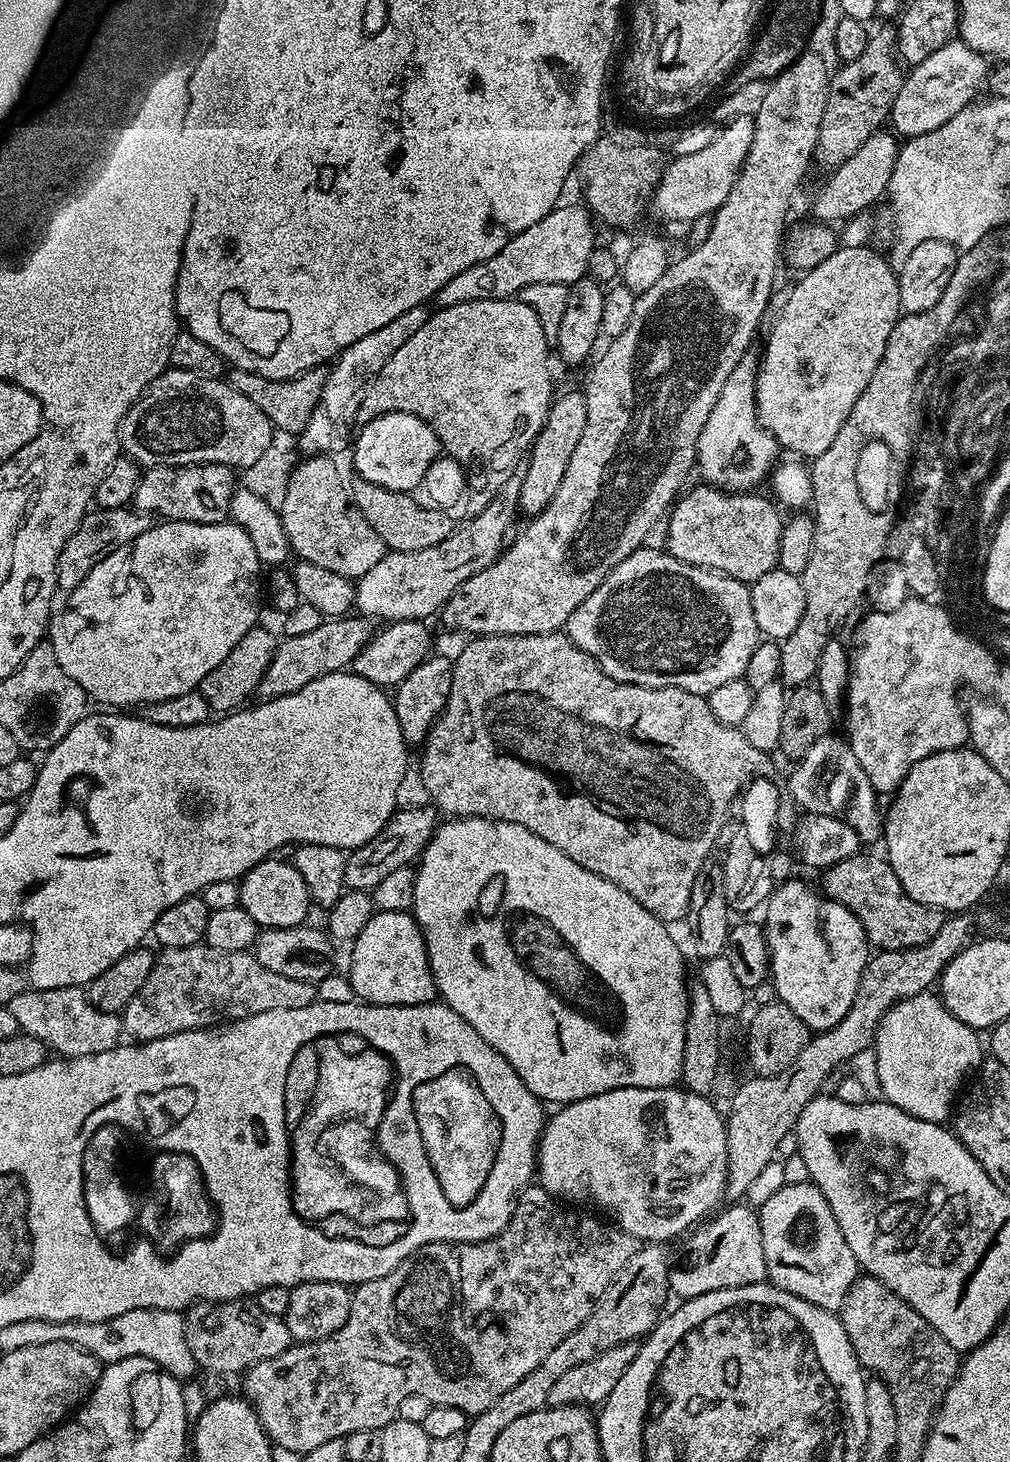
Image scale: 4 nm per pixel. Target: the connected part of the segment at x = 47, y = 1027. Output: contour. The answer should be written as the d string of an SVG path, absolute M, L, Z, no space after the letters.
M83 987L55 988L54 990L26 990L6 1005L18 1021L20 1032L44 1043L45 1049L64 1058L102 1054L117 1047L122 1040L122 1020L117 1013L103 1012L88 1001Z

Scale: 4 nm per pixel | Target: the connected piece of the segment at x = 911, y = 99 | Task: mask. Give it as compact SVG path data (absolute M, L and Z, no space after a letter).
M959 38L934 50L930 58L915 65L905 75L904 85L902 90L898 90L898 98L894 98L890 113L891 131L897 137L911 138L938 130L942 122L950 122L958 110L969 107L977 99L976 91L985 87L989 71L990 64L985 56L970 50L970 46L966 46Z

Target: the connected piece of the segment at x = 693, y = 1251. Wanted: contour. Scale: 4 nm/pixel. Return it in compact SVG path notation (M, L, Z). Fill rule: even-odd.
M744 1202L729 1203L725 1212L717 1211L683 1241L680 1257L677 1260L675 1257L668 1269L668 1286L675 1295L677 1292L680 1298L691 1298L714 1290L765 1283L768 1271L766 1254L762 1250L760 1218L755 1207L746 1205Z

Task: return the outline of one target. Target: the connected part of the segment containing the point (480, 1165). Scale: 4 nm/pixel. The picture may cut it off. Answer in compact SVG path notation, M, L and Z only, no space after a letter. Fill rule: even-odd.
M452 1068L422 1082L412 1095L412 1112L426 1146L428 1165L442 1186L442 1194L455 1208L464 1208L486 1186L500 1145L500 1119L486 1102L486 1094L464 1068Z

